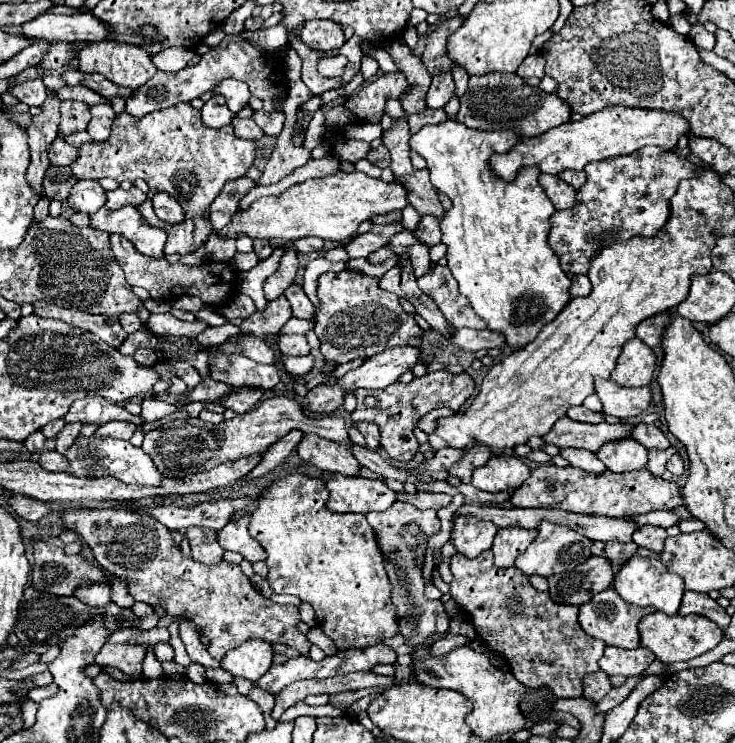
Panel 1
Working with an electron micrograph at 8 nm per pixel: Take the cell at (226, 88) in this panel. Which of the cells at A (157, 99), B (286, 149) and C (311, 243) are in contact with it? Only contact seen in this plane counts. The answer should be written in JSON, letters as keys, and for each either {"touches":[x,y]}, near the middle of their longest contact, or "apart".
{"A":{"touches":[238,80]},"B":"apart","C":"apart"}

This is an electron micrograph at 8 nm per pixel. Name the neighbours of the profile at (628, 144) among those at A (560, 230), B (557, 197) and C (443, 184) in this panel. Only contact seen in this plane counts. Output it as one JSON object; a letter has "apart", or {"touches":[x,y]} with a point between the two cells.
{"A":{"touches":[630,153]},"B":{"touches":[550,173]},"C":{"touches":[518,169]}}

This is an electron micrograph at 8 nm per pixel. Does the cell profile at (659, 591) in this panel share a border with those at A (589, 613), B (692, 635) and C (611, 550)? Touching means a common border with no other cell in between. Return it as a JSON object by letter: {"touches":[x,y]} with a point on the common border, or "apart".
{"A":{"touches":[630,603]},"B":{"touches":[666,613]},"C":{"touches":[625,562]}}

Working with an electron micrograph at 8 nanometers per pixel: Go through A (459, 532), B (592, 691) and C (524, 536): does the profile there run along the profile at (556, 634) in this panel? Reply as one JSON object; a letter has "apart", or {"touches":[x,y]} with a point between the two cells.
{"A":{"touches":[475,556]},"B":{"touches":[582,678]},"C":{"touches":[495,564]}}

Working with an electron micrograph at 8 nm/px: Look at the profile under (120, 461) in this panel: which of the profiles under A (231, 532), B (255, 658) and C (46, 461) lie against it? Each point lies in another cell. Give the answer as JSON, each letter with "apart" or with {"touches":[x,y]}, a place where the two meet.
{"A":"apart","B":"apart","C":{"touches":[68,462]}}

